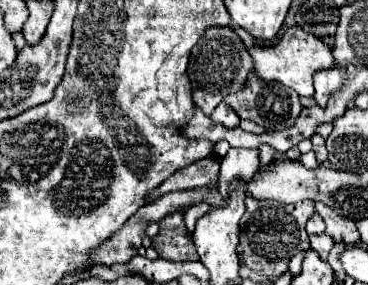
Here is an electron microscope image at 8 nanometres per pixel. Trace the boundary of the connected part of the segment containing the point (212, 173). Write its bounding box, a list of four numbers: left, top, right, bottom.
[146,158,220,204]

